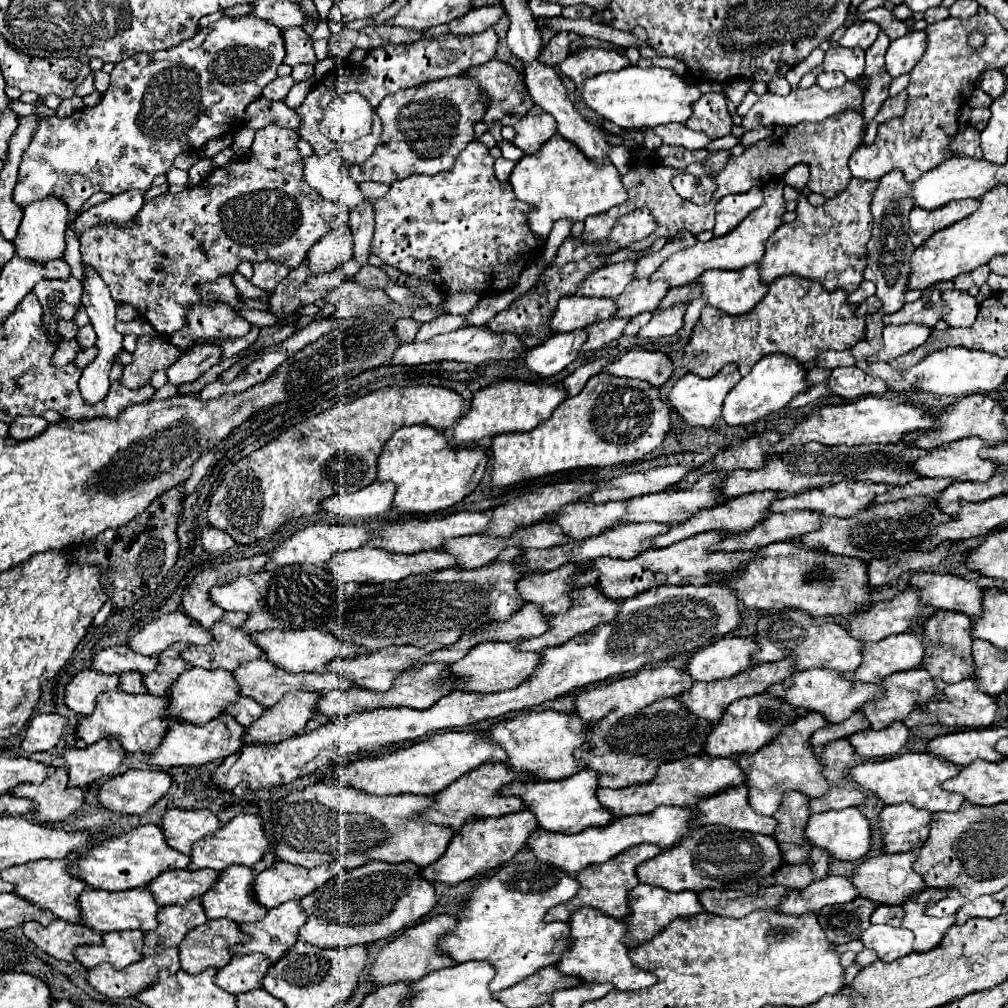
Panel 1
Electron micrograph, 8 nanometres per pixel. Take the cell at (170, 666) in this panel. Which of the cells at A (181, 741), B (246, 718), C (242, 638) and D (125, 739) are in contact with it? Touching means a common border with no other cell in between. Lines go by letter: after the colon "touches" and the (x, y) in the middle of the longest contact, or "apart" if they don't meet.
A: apart
B: apart
C: touches (184, 660)
D: touches (155, 695)

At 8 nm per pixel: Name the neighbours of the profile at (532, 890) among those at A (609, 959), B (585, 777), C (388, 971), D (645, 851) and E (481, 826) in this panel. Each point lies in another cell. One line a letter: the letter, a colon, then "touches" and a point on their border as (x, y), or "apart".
A: touches (568, 945)
B: apart
C: touches (441, 937)
D: touches (561, 903)
E: touches (502, 863)

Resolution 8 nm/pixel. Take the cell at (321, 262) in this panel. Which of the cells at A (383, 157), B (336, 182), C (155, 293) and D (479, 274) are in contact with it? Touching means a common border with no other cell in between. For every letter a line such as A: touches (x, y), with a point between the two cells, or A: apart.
A: apart
B: apart
C: touches (322, 237)
D: apart

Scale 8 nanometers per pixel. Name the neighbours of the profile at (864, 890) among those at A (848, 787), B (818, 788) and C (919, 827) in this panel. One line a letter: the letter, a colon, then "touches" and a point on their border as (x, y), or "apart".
A: apart
B: apart
C: touches (899, 853)

